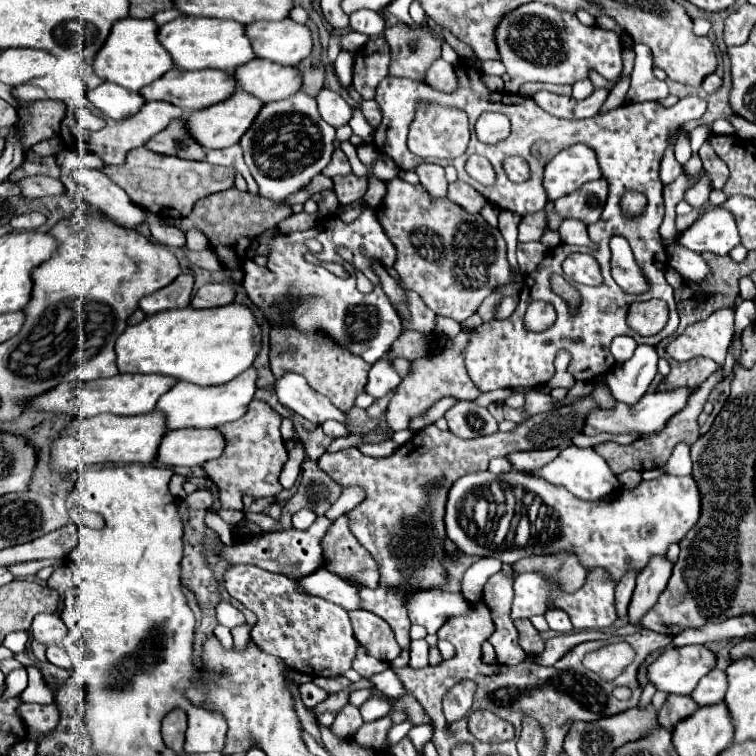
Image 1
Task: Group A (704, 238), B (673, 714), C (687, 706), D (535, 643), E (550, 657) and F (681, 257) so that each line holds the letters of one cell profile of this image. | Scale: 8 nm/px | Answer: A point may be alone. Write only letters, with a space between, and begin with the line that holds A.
A
B C
D
E
F

